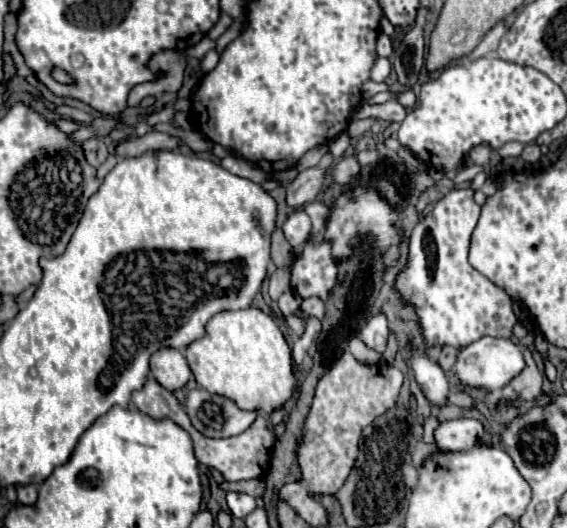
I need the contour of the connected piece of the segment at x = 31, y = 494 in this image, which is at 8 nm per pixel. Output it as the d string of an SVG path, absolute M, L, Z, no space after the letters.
M16 485L18 501L22 505L34 505L38 499L38 487L36 485Z

